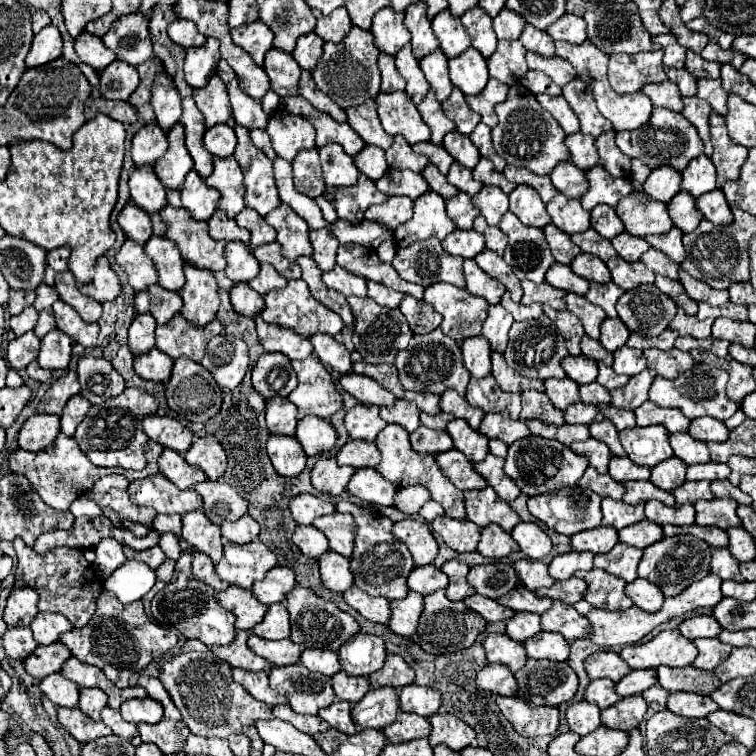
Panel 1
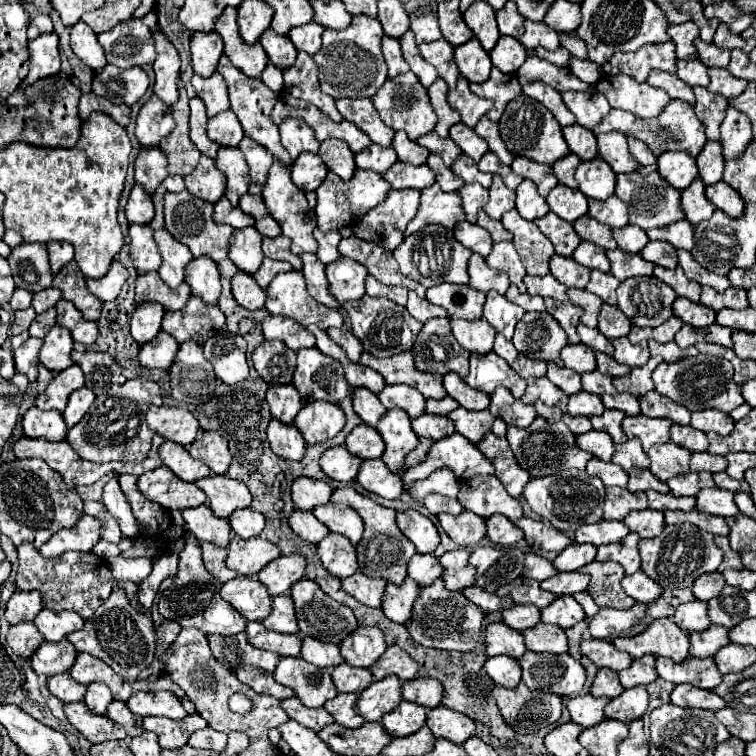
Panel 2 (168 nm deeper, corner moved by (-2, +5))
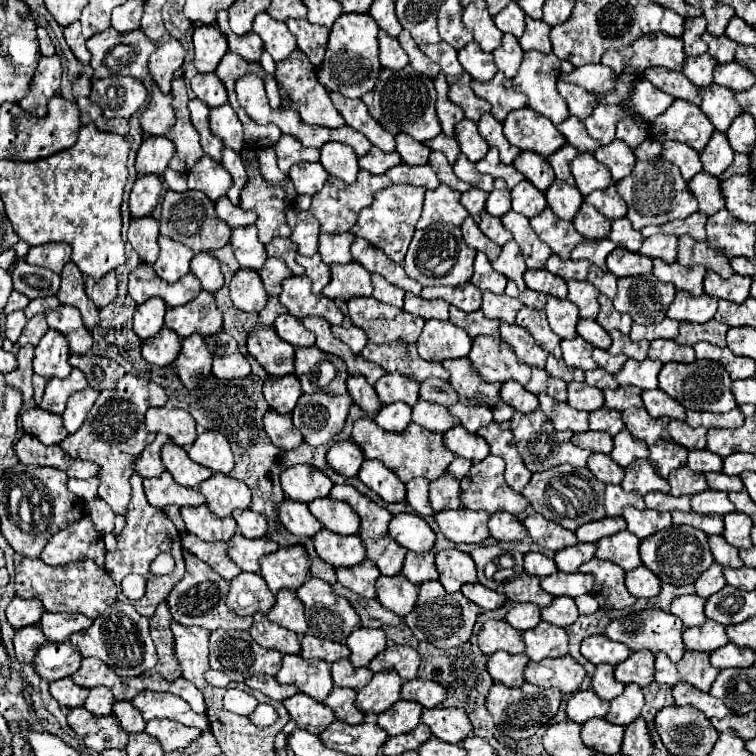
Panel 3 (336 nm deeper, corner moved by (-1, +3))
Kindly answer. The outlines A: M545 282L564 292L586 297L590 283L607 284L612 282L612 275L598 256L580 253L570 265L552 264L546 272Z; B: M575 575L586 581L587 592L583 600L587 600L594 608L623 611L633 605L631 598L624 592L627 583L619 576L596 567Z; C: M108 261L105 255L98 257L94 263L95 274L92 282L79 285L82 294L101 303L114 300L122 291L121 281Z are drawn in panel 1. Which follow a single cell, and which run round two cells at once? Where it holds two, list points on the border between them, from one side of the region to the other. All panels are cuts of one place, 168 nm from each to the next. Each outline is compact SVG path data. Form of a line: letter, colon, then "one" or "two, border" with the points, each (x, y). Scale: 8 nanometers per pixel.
A: two, border (570, 265), (569, 267), (575, 273), (585, 277), (590, 282)
B: one
C: one

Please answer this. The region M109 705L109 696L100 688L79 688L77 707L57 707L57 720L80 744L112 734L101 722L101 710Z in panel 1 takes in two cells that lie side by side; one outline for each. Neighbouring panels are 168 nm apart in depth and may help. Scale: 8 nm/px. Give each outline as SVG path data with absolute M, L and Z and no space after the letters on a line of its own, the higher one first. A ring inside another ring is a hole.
M79 688L77 707L86 716L101 721L101 710L109 705L109 696L100 688Z
M57 707L57 720L80 744L86 744L86 742L91 742L95 738L112 734L111 728L108 728L106 724L92 720L78 707Z

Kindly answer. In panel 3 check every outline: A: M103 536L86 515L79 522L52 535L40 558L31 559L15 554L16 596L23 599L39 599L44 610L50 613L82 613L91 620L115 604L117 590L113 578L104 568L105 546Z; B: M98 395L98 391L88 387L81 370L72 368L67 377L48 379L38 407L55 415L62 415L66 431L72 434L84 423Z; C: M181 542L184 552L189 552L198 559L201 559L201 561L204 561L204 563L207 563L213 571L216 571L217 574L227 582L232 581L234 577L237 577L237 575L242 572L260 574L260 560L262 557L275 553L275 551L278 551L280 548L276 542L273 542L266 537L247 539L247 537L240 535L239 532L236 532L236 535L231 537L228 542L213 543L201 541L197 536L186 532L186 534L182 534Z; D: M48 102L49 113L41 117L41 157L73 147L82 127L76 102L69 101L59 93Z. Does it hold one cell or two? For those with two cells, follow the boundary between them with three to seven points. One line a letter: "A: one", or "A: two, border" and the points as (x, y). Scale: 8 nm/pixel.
A: two, border (39, 559), (47, 564), (57, 565), (79, 558), (91, 558), (103, 566)
B: two, border (87, 386), (76, 390), (68, 397), (62, 414)
C: two, border (227, 542), (226, 554), (241, 572)
D: one

